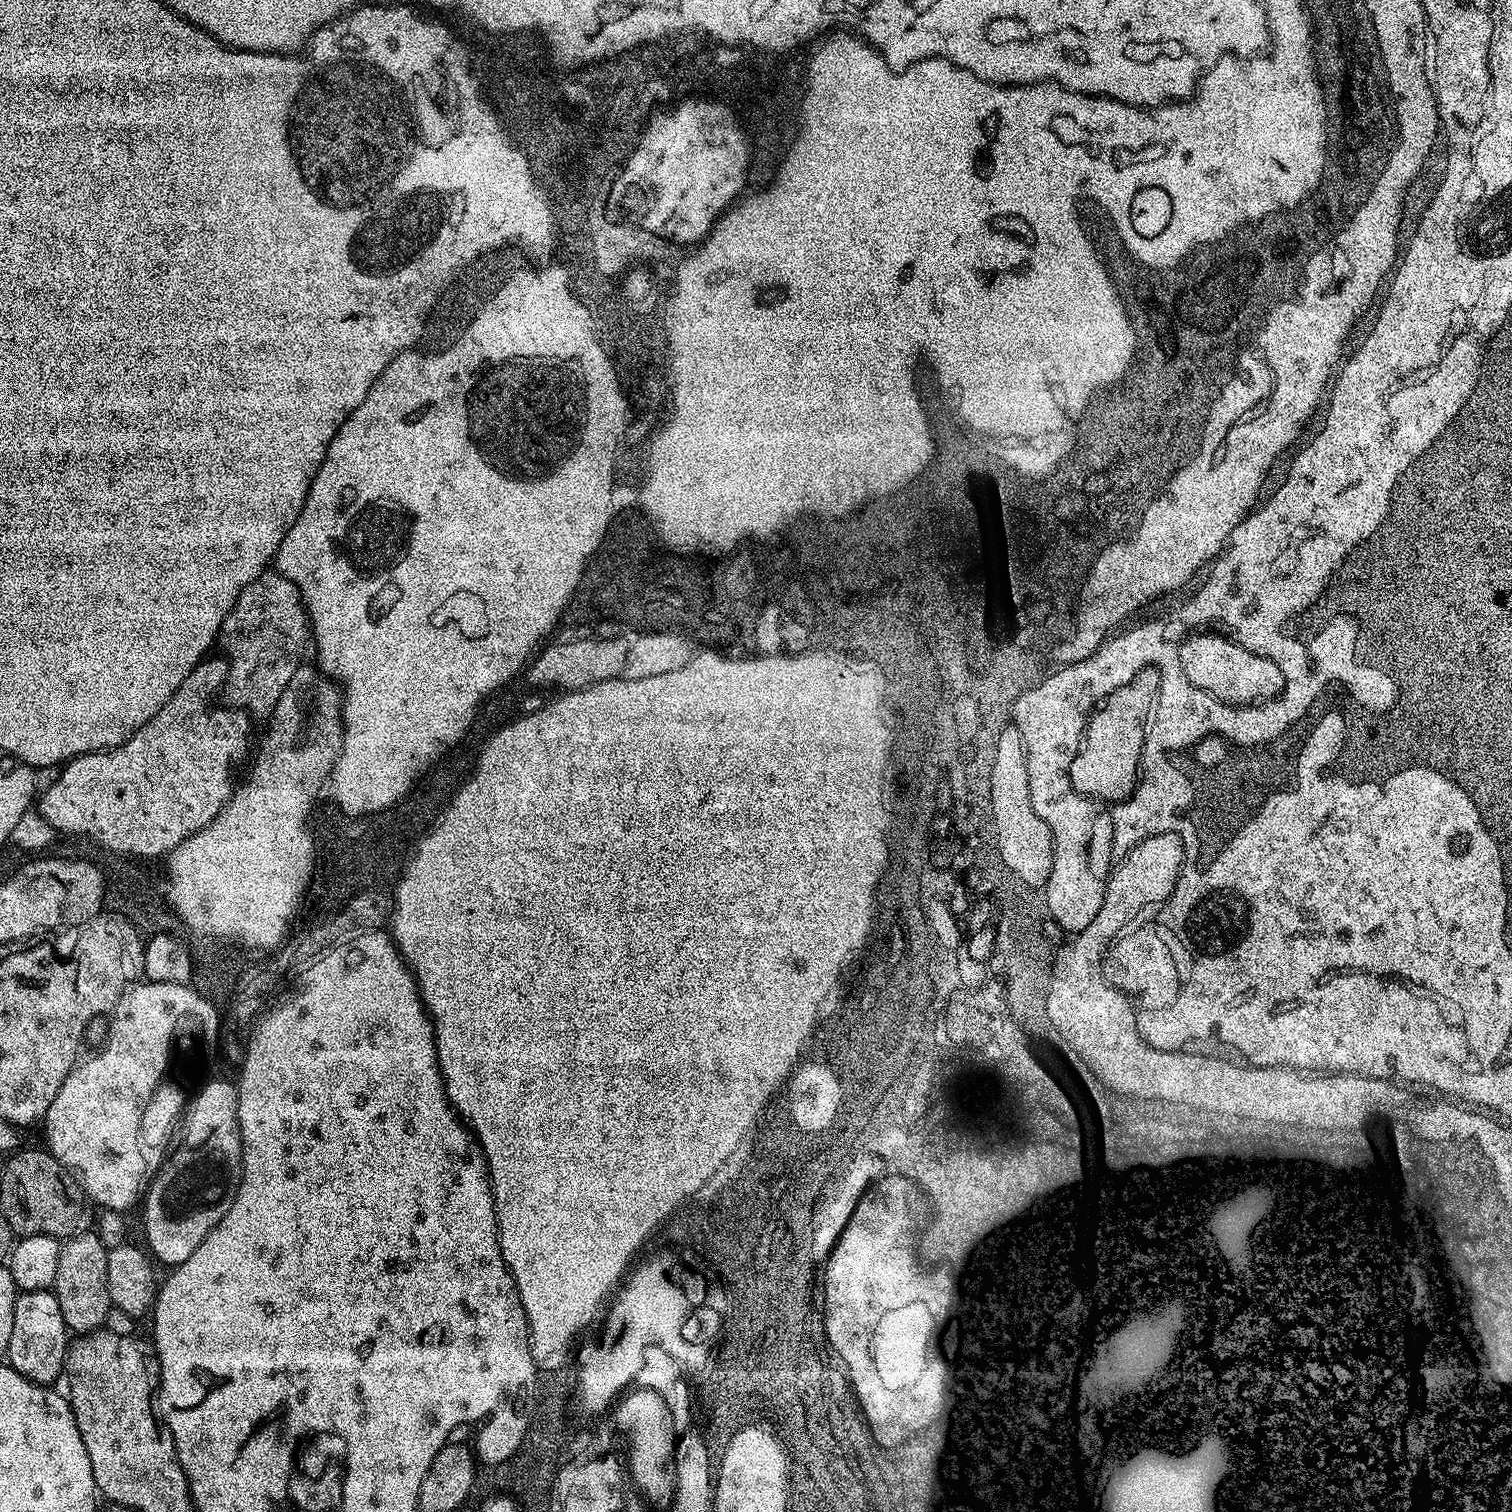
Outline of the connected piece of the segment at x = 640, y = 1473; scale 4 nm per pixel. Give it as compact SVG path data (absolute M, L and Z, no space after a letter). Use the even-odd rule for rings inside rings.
M648 1392L646 1394L646 1400L648 1402L648 1414L646 1420L648 1422L648 1431L643 1434L642 1424L638 1420L640 1414L637 1409L638 1406L635 1403L634 1398L631 1395L624 1395L621 1399L624 1402L624 1407L620 1408L620 1422L624 1424L625 1428L629 1431L629 1435L632 1436L632 1466L635 1473L635 1480L633 1481L633 1487L640 1491L649 1501L658 1500L663 1496L666 1502L670 1502L675 1499L676 1495L676 1463L674 1464L672 1456L674 1454L674 1440L678 1438L676 1436L676 1424L669 1420L670 1413L664 1408L663 1399L657 1399L657 1393Z

